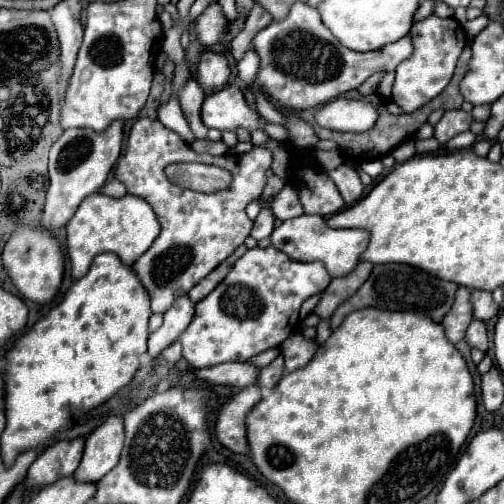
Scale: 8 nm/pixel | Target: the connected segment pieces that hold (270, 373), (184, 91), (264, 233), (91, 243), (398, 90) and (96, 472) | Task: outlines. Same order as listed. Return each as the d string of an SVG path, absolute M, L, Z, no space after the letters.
M277 357L271 365L263 367L257 375L257 385L271 389L277 385L277 381L283 377L283 357Z
M189 79L177 91L177 99L179 99L179 105L183 109L183 115L189 121L189 127L193 129L195 137L197 139L203 139L207 135L207 127L203 127L203 121L199 119L199 111L201 111L203 99L205 99L203 89L199 87L199 83L195 79Z
M263 205L261 213L259 213L259 215L257 215L257 219L255 219L255 225L253 225L251 237L253 237L253 239L257 239L257 241L261 241L261 239L269 237L269 235L271 235L271 231L273 231L273 221L275 221L275 217L273 217L273 215L269 213L269 209Z
M93 193L83 199L75 215L65 225L67 231L67 255L71 263L71 277L81 279L95 255L115 253L123 265L131 267L155 241L159 235L159 221L151 211L151 205L145 199L125 195L121 199L107 197L103 193Z
M429 15L423 21L415 23L409 35L413 35L413 53L403 63L399 63L395 85L393 85L393 95L391 95L391 99L405 113L411 113L423 107L427 101L437 97L447 87L453 75L455 63L465 47L465 29L453 17L441 19L437 15Z
M109 417L103 425L99 425L85 441L81 465L75 471L75 481L97 483L103 475L107 475L119 461L123 449L123 421L119 417Z

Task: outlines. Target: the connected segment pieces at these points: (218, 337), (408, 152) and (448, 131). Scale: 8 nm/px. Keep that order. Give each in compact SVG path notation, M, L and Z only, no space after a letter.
M275 247L249 249L235 267L231 267L229 275L195 305L195 317L179 339L183 357L191 367L201 369L251 359L253 355L279 347L297 329L303 301L321 293L327 283L331 283L331 275L321 261L293 261L281 251L275 251Z
M413 139L403 141L401 145L397 145L397 147L391 151L391 155L395 157L395 161L397 161L397 163L403 163L403 161L411 159L411 157L415 155L415 141L413 141Z
M461 109L447 111L447 113L441 117L441 121L435 125L435 135L433 135L433 137L443 145L443 143L447 143L449 139L453 139L455 135L467 131L471 123L473 123L471 113L461 111Z

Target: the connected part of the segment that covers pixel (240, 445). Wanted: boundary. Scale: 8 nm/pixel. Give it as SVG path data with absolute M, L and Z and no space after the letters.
M249 385L219 405L215 435L223 447L231 449L233 453L247 451L245 415L247 411L251 411L251 405L255 405L259 399L261 399L259 387Z

